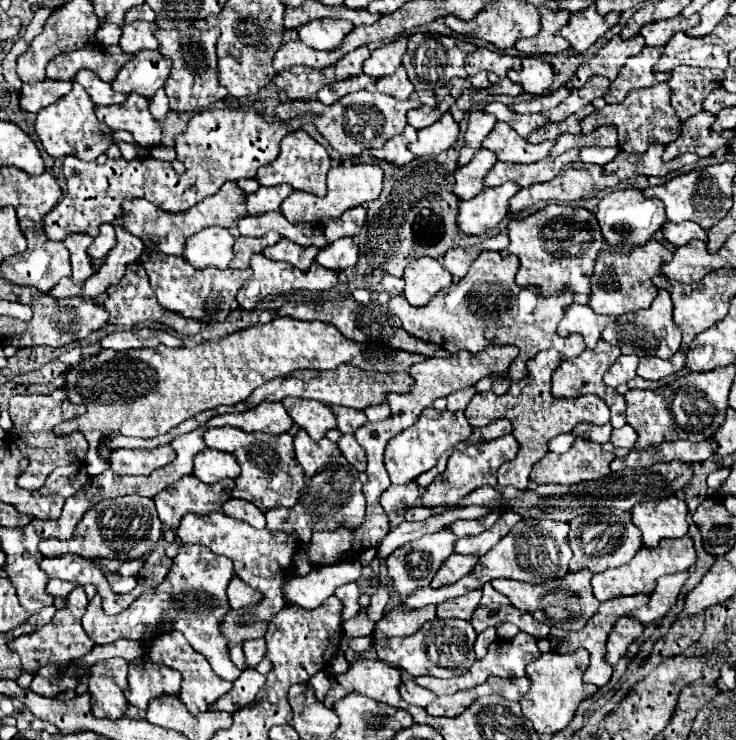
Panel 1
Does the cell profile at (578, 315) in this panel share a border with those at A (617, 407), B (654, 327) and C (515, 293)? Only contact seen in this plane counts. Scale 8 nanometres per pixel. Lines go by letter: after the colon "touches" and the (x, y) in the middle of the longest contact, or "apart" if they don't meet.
A: touches (595, 345)
B: touches (604, 327)
C: touches (569, 334)

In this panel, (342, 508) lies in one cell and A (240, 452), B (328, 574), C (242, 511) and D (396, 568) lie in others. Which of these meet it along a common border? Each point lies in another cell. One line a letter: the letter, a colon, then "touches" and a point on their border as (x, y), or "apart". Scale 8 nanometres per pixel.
A: touches (303, 479)
B: touches (302, 575)
C: touches (265, 519)
D: apart

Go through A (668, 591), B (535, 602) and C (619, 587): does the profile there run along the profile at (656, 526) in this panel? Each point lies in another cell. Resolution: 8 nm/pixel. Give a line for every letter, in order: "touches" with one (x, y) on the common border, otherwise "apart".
A: apart
B: apart
C: touches (663, 538)

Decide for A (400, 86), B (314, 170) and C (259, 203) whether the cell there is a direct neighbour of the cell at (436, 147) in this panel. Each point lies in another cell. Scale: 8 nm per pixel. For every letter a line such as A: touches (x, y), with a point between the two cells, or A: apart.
A: apart
B: apart
C: apart

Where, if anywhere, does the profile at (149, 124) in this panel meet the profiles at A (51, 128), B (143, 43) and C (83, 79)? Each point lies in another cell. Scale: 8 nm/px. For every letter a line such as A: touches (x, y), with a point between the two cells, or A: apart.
A: touches (101, 120)
B: apart
C: touches (113, 104)

